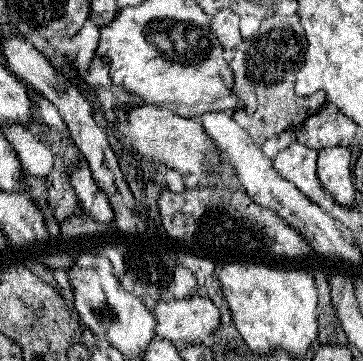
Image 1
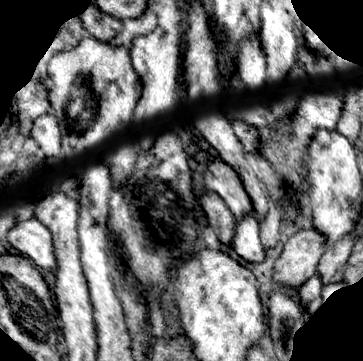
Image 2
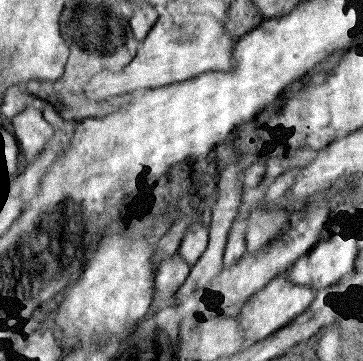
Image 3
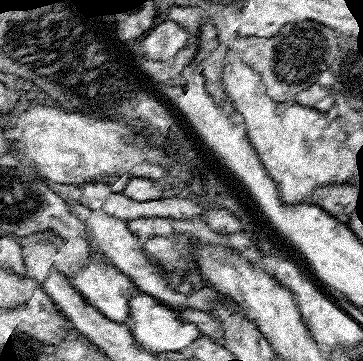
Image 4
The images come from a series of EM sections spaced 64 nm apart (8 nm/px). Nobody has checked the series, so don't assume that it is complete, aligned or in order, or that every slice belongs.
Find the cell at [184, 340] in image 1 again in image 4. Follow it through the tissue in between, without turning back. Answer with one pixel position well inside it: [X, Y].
[68, 254]

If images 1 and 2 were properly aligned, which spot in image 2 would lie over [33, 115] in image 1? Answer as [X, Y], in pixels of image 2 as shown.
[232, 19]

